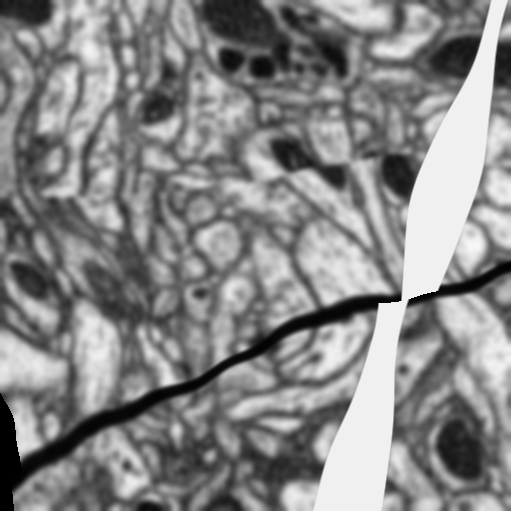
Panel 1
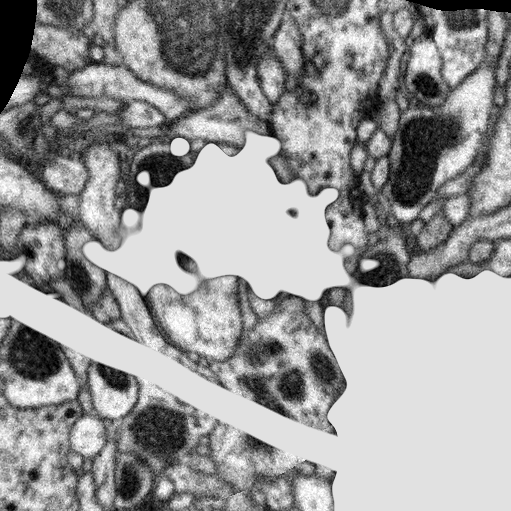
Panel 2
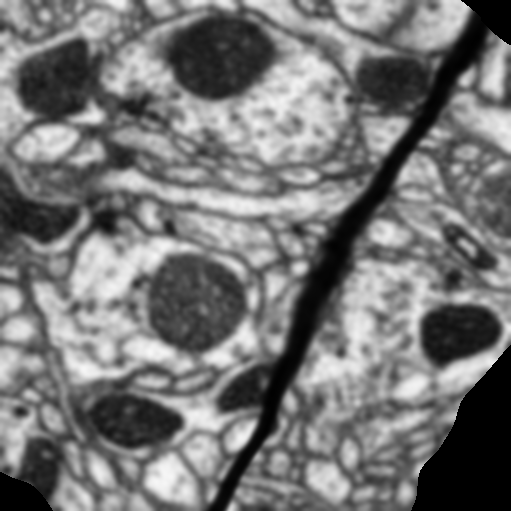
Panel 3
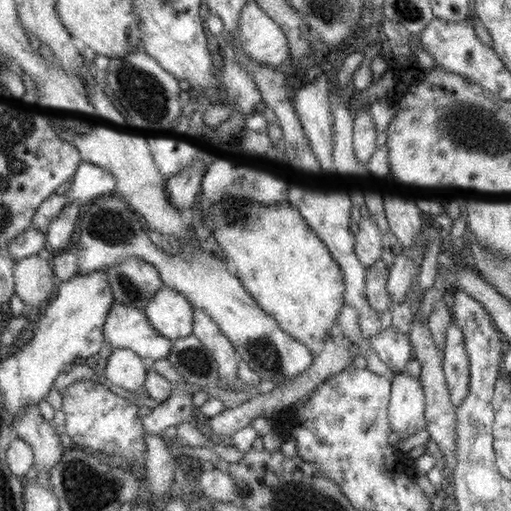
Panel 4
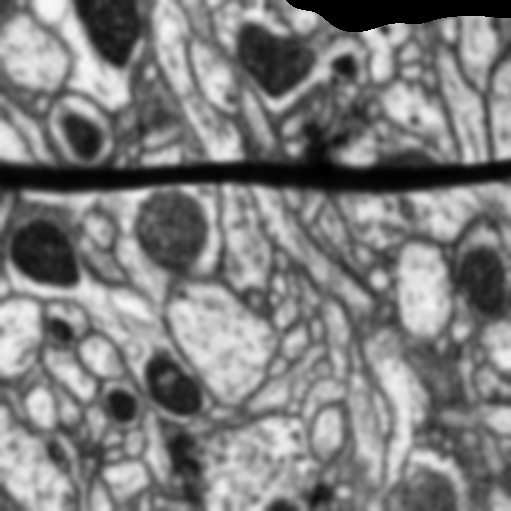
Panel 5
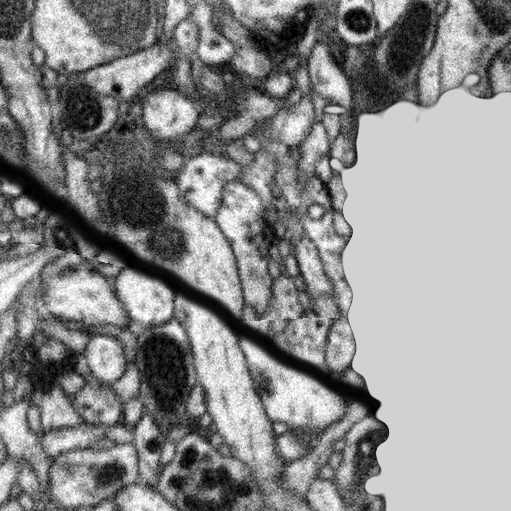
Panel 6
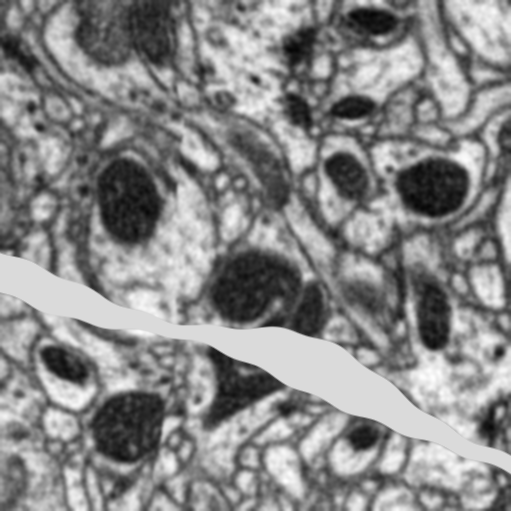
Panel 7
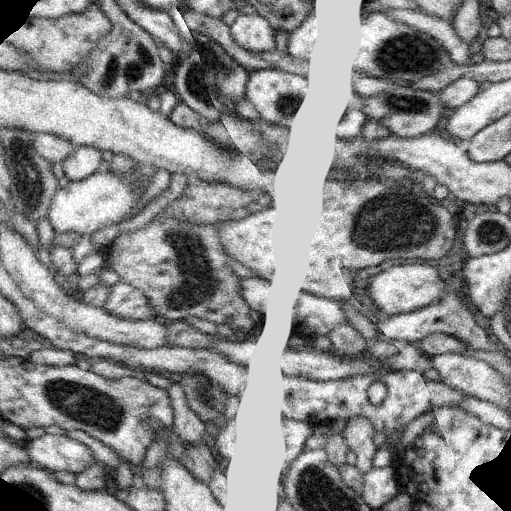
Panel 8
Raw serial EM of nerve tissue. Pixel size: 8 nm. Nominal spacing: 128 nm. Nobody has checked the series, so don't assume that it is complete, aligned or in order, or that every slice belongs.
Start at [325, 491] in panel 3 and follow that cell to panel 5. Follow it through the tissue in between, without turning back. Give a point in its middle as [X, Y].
[127, 479]

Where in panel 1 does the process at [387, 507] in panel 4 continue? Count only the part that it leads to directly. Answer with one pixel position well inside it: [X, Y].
[216, 109]

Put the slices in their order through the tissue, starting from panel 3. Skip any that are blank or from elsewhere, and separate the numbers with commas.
3, 5, 4, 1, 6, 8, 2, 7

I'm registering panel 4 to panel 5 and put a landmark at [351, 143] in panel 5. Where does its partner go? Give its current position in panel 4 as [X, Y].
[410, 76]

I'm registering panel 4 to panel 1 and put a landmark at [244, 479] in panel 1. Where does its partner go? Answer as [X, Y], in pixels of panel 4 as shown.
[309, 52]

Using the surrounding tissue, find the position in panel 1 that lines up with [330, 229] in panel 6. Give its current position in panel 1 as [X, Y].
[185, 358]

